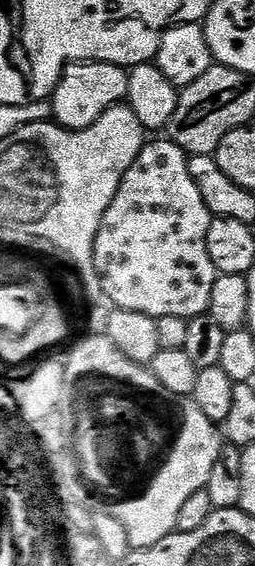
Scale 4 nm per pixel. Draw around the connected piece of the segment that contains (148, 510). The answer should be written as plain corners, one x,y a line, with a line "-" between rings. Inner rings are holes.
195,402
187,406
187,425
180,444
172,455
172,462
164,466
164,474
156,478
156,486
148,490
148,498
140,498
140,502
132,502
132,506
120,506
116,514
120,514
122,528
126,528
126,536
130,536
133,550
150,548
158,544
166,536
176,530
178,512
194,496
194,492
205,489
210,480
210,472
214,469
214,460
218,460
222,449
222,434
217,423
206,420
202,408

